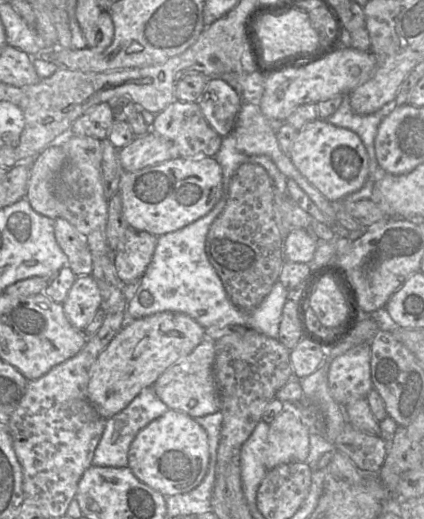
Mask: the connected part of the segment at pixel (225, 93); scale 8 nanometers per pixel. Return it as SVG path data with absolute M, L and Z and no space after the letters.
M211 78L197 103L208 124L221 137L225 137L234 130L244 101L226 81Z

